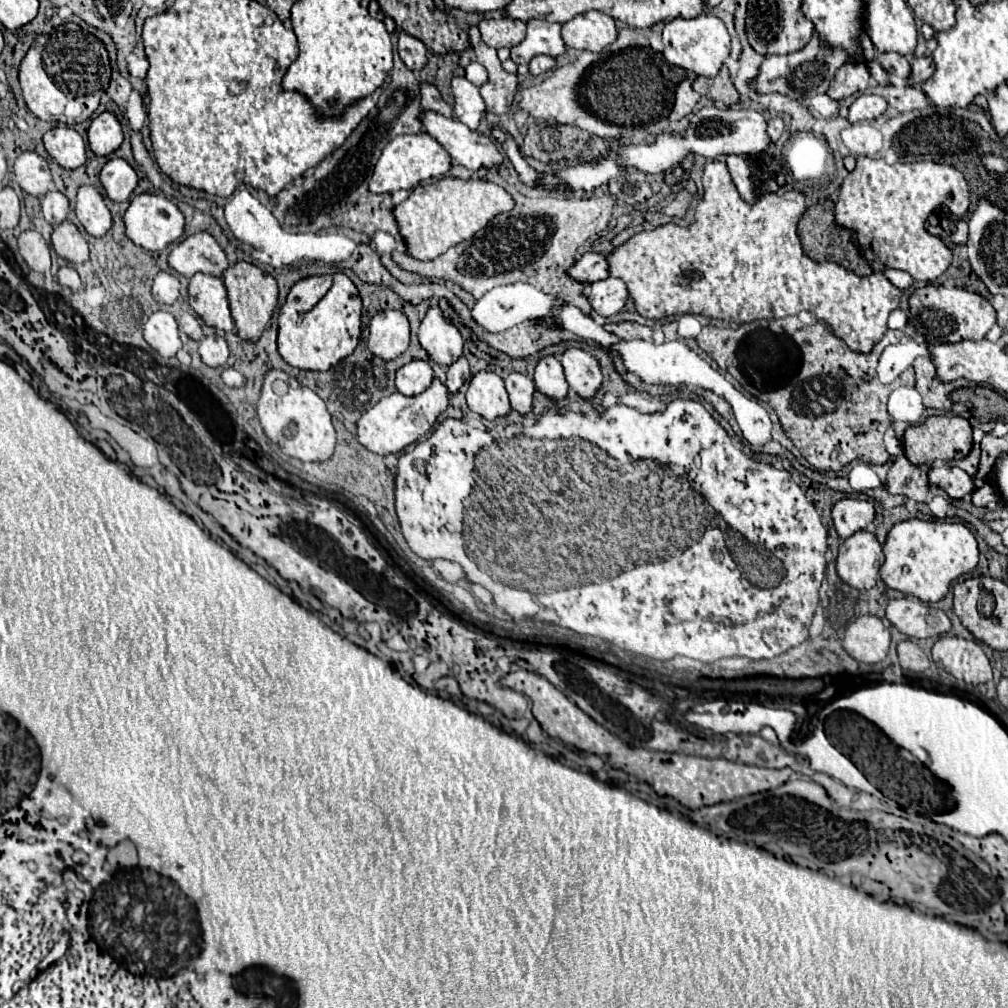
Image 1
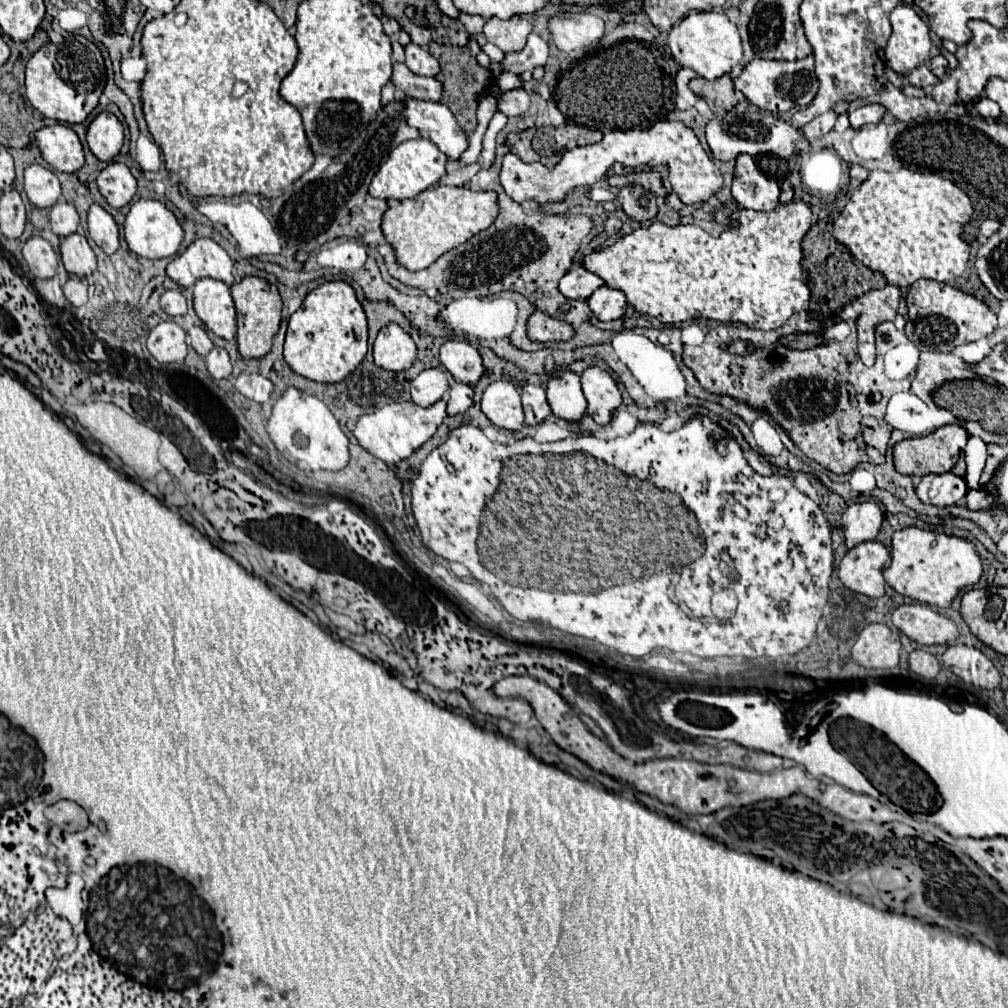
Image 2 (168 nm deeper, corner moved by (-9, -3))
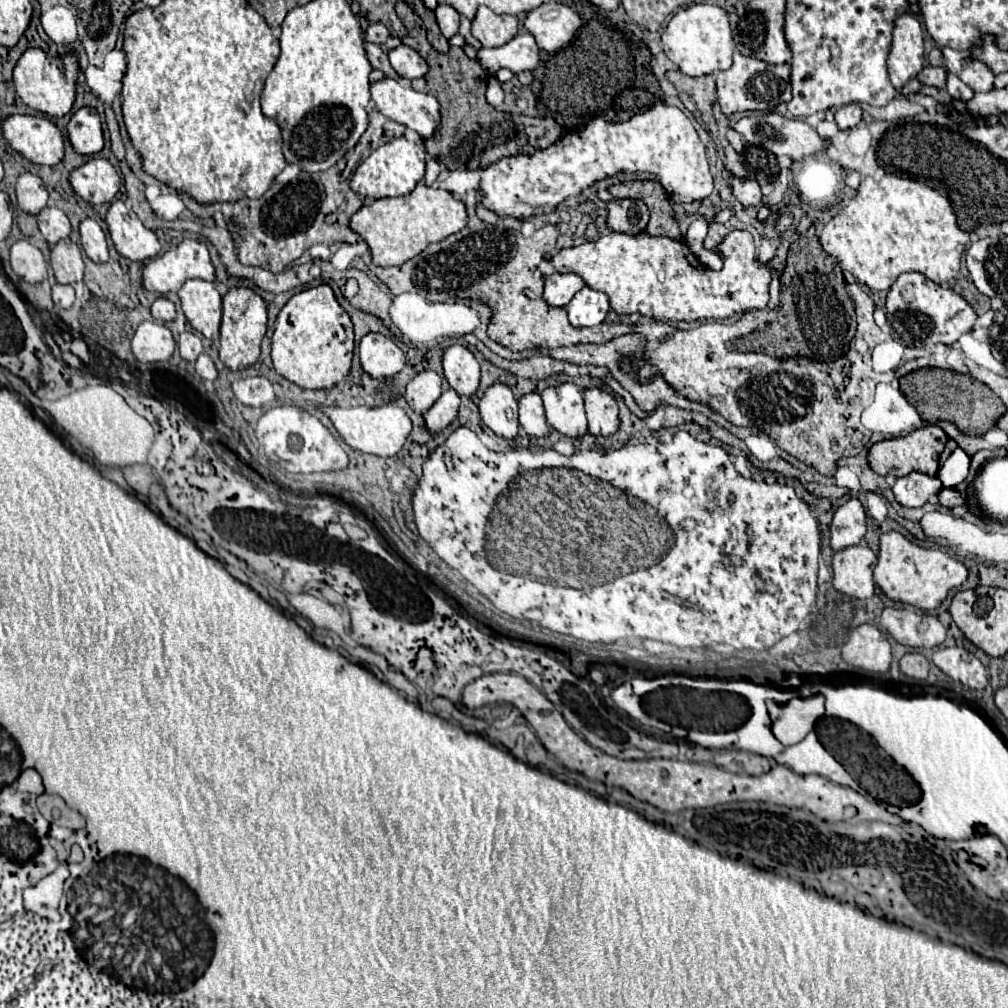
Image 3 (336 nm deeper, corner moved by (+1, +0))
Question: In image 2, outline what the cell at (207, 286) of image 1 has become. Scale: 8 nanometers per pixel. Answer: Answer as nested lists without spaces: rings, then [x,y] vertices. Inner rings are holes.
[[[200,279],[194,285],[194,309],[204,325],[218,337],[236,337],[236,309],[230,287],[218,279]]]

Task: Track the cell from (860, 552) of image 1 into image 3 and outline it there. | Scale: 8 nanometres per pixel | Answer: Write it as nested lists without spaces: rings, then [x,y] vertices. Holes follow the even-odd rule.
[[[848,546],[834,554],[832,584],[838,592],[846,596],[854,596],[858,600],[866,600],[874,594],[872,570],[876,566],[876,554],[866,546]]]

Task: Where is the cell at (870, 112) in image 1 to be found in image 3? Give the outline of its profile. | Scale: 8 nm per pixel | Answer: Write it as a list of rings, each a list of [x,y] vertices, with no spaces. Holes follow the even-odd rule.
[[[848,104],[836,110],[836,124],[840,130],[854,128],[862,120],[862,110],[858,104]]]

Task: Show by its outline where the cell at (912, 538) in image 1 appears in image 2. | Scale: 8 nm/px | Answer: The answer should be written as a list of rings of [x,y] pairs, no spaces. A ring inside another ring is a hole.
[[[906,527],[892,535],[892,565],[884,571],[884,579],[900,595],[946,609],[962,587],[974,585],[980,577],[982,561],[968,539],[918,527]]]

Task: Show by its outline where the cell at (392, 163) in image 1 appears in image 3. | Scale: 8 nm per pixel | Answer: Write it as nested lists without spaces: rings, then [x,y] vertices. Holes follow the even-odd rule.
[[[404,136],[376,148],[352,174],[350,188],[360,194],[362,198],[392,198],[392,196],[406,196],[414,190],[414,186],[424,178],[424,162],[426,150],[420,142],[410,142]]]

